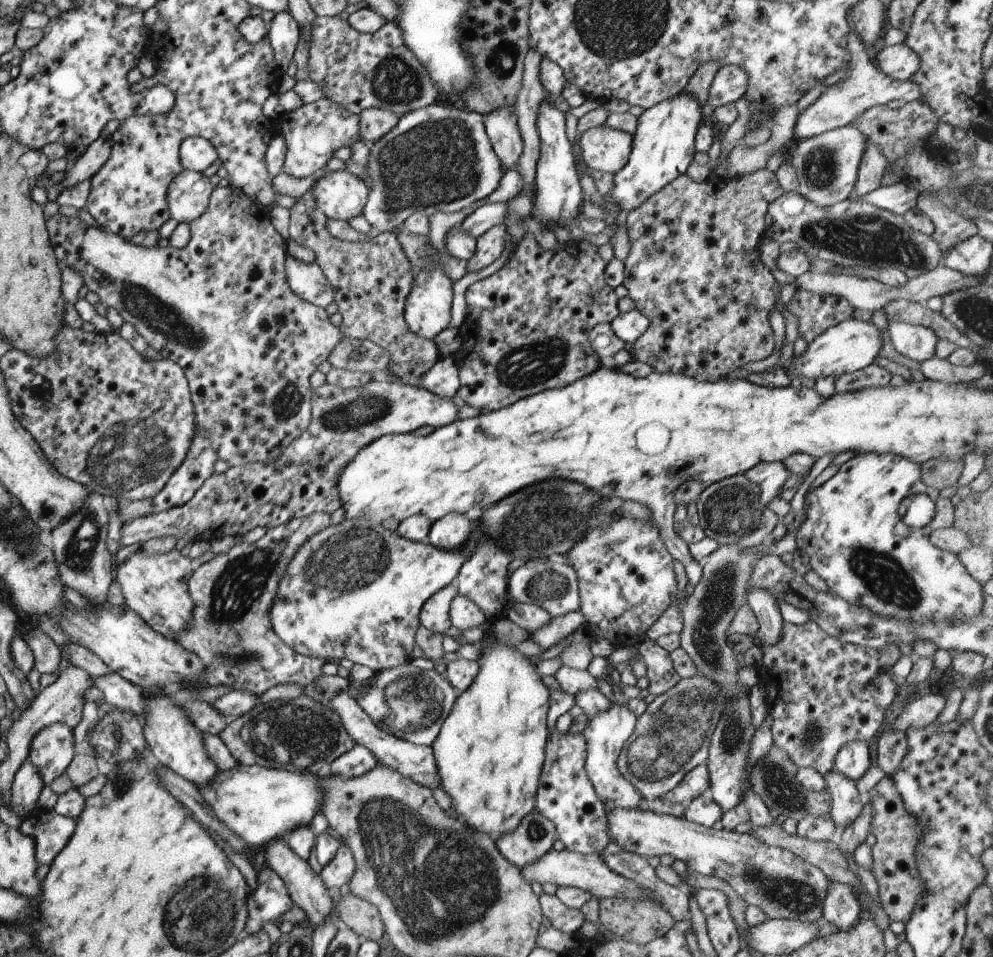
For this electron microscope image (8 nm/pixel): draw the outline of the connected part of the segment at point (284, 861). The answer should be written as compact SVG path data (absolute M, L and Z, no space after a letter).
M274 839L268 843L265 848L265 865L271 869L282 881L287 888L288 896L291 898L293 905L299 907L305 912L305 925L308 929L319 925L325 916L330 912L332 898L331 892L324 888L320 877L313 874L307 861L300 860L292 854L292 851L286 846L285 841Z

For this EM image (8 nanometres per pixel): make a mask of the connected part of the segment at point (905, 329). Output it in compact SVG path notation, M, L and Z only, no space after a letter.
M892 319L887 321L887 329L893 349L902 357L921 363L934 356L938 339L930 329Z

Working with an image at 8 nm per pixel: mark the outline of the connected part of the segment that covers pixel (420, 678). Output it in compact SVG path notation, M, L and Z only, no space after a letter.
M405 662L400 666L384 669L369 678L368 684L360 689L355 700L383 732L415 745L431 747L456 696L455 690L433 669L419 670Z

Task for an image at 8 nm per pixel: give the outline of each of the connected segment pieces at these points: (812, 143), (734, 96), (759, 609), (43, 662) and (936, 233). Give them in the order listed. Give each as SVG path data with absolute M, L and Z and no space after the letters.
M850 124L794 143L790 149L793 154L789 162L796 173L797 193L805 200L823 208L845 201L852 194L866 142L867 138L863 136L862 129Z
M734 65L719 67L712 79L707 98L709 108L735 103L746 92L747 76Z
M752 589L746 596L746 603L757 619L758 630L753 637L754 645L759 649L773 647L782 636L782 618L778 603L767 592Z
M38 626L21 636L33 658L32 670L41 675L50 674L58 669L60 656L59 648L53 643L53 640L44 634Z
M919 193L915 208L933 224L934 230L930 238L935 242L941 256L956 243L977 235L977 228L972 221L946 208L931 195Z

